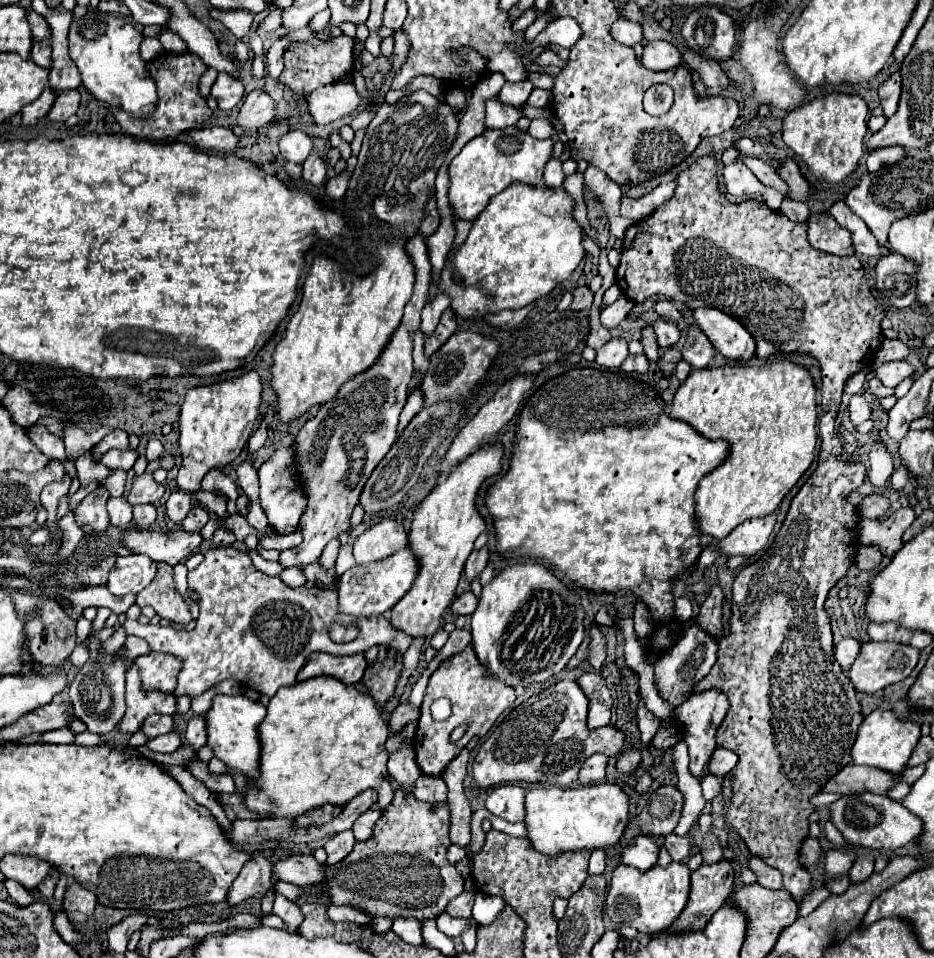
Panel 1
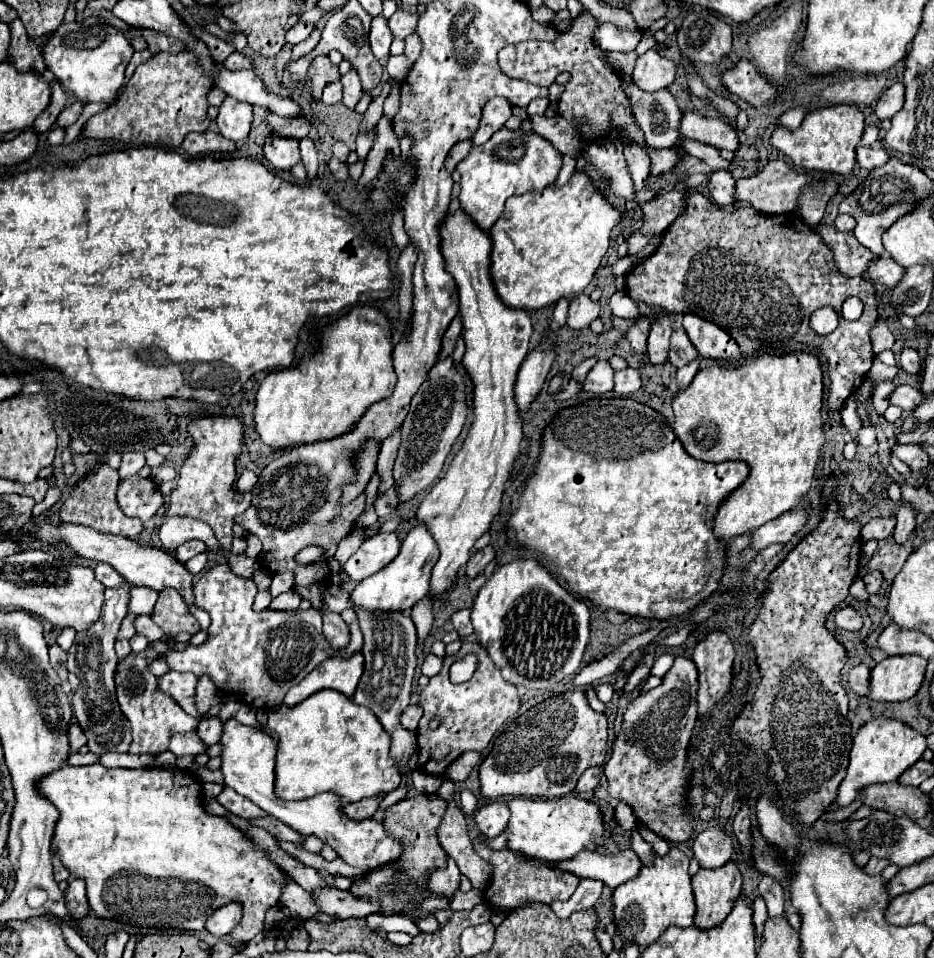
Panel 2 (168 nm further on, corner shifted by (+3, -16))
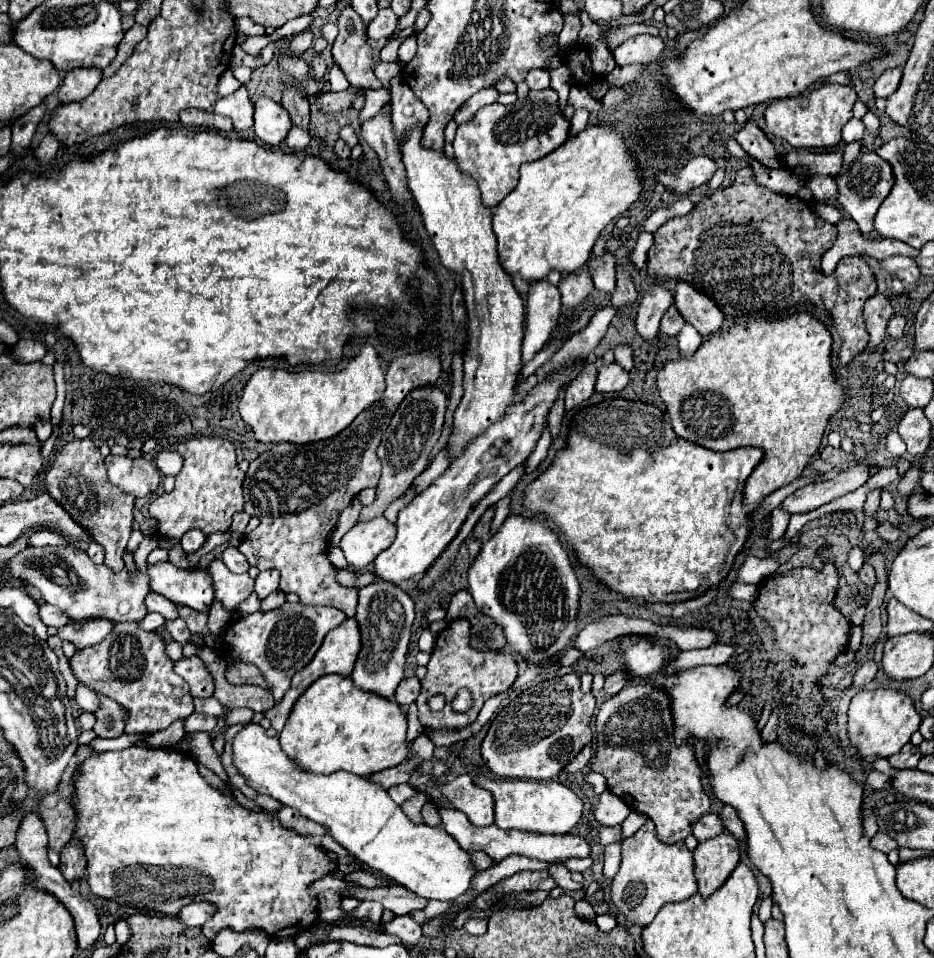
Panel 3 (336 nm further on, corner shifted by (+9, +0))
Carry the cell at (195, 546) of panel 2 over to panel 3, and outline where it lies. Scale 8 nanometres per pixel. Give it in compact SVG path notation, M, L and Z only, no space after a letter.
M189 530L183 538L181 538L181 546L185 552L193 554L193 552L199 552L201 546L205 544L205 534L201 530Z

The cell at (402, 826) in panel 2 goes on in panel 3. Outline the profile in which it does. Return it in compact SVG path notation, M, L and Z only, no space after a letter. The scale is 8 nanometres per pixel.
M419 794L419 796L413 796L411 800L407 800L401 808L405 812L407 818L411 818L413 822L419 822L423 824L423 818L421 818L421 806L427 802L427 796L425 794Z

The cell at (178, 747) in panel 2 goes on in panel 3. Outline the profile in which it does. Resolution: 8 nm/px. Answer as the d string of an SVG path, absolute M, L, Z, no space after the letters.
M193 712L185 720L185 732L211 732L215 728L215 724L217 724L217 720L213 716Z

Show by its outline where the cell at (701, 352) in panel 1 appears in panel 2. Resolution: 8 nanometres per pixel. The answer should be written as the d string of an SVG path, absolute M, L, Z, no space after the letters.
M683 328L675 330L673 336L671 336L671 348L669 348L669 362L675 366L675 368L681 368L683 364L689 364L691 360L695 360L697 356L697 350L695 346L691 344L689 336L685 334Z

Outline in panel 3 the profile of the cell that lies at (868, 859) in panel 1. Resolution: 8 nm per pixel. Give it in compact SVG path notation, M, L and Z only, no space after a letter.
M877 832L875 836L873 836L873 848L877 848L877 850L881 850L883 854L889 854L891 850L895 850L895 848L899 848L897 846L897 842L893 842L889 836L885 836L883 832Z

